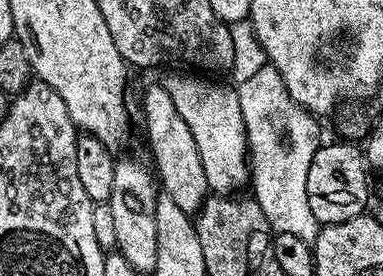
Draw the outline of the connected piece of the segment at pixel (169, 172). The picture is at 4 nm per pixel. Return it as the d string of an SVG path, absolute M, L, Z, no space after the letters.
M157 81L146 89L141 99L141 111L145 114L145 135L149 138L149 151L153 154L151 163L164 194L169 195L171 201L175 201L175 205L179 205L179 209L186 211L190 217L196 216L210 190L207 173L203 173L203 161L199 161L199 149L195 149L195 137L191 137L187 121L183 121L179 109L175 109L175 101L171 101L167 89Z

